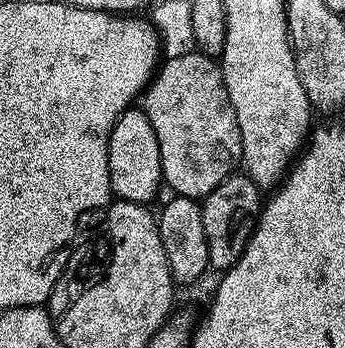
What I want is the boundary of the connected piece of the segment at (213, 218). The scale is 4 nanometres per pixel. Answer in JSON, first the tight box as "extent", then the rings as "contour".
{"extent":[200,171,262,271],"contour":[[[243,171],[233,172],[225,177],[200,201],[202,227],[206,231],[208,263],[213,270],[227,271],[234,267],[234,263],[238,263],[238,259],[246,251],[246,243],[256,230],[261,208],[262,191]]]}

